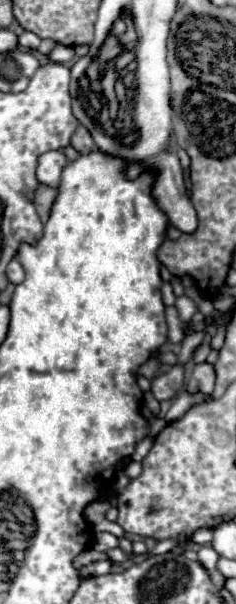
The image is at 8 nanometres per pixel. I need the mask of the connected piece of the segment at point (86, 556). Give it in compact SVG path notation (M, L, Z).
M85 551L85 553L81 553L77 559L75 559L75 567L85 567L85 565L89 565L89 563L93 563L93 561L98 560L110 560L106 553L101 553L97 551Z

